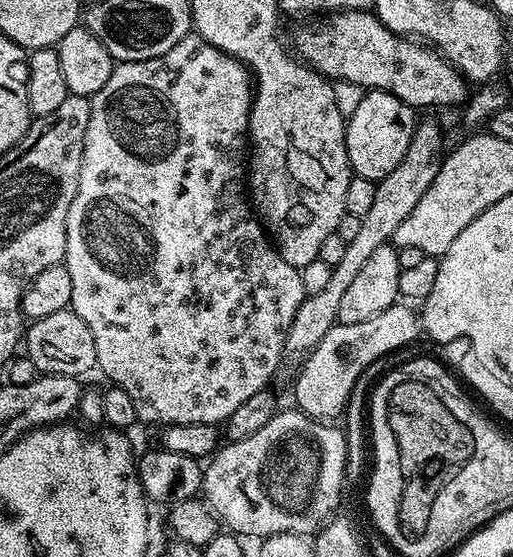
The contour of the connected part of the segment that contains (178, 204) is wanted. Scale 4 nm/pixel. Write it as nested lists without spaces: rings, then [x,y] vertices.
[[[197,34],[185,36],[172,50],[160,54],[156,58],[148,58],[140,62],[115,63],[112,70],[112,78],[94,96],[89,97],[90,117],[88,118],[88,130],[84,134],[84,154],[80,162],[80,186],[76,190],[76,198],[72,198],[72,206],[68,210],[68,222],[66,223],[66,258],[65,265],[68,270],[68,278],[72,278],[72,298],[70,299],[70,308],[76,315],[82,319],[84,326],[92,330],[92,342],[96,342],[96,358],[98,359],[96,368],[100,373],[110,379],[111,385],[128,390],[132,397],[132,406],[136,406],[136,414],[139,421],[144,425],[158,424],[165,426],[168,424],[195,424],[204,422],[205,424],[221,425],[252,394],[267,391],[270,379],[274,376],[274,371],[278,368],[282,356],[286,352],[285,339],[288,338],[289,327],[292,326],[292,320],[296,316],[296,310],[299,310],[302,300],[306,299],[302,273],[299,269],[288,266],[284,258],[274,249],[274,245],[266,231],[262,227],[249,199],[248,199],[248,133],[250,131],[250,104],[254,101],[254,90],[252,87],[252,73],[245,64],[241,64],[236,58],[232,58],[226,52],[221,52],[216,46],[212,46],[205,38]]]

